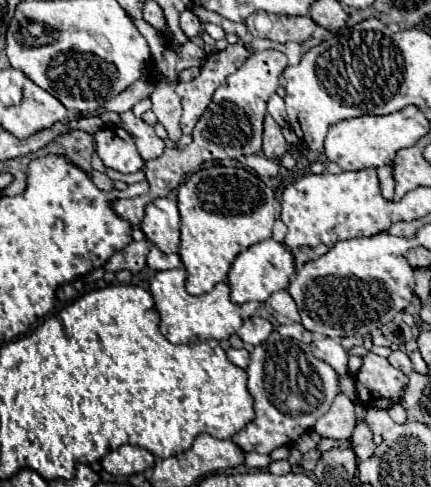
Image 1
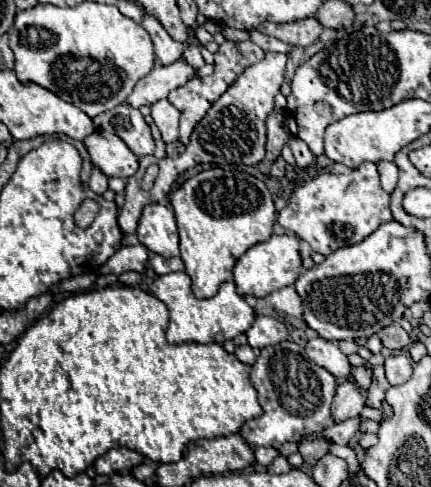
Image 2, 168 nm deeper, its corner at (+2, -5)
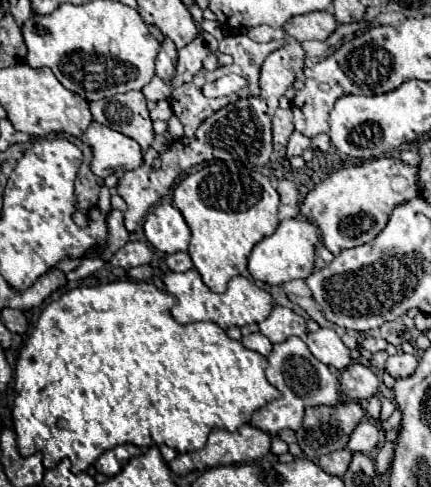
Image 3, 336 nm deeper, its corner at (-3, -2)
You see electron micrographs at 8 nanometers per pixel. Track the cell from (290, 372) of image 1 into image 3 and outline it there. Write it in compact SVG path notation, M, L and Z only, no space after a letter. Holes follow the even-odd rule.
M291 337L279 345L273 347L273 353L269 355L269 365L267 365L267 379L271 385L275 385L281 391L281 399L275 399L255 411L251 417L251 425L267 431L269 435L277 435L281 429L299 429L299 423L303 419L303 411L309 405L335 405L339 397L339 381L335 373L323 365L319 359L313 357L309 347L299 339Z

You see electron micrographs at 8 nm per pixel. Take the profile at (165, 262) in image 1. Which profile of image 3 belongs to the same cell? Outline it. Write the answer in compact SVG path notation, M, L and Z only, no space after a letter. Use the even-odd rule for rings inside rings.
M173 253L173 255L167 255L165 263L167 263L167 267L171 271L189 271L189 269L193 269L193 261L191 261L189 253Z

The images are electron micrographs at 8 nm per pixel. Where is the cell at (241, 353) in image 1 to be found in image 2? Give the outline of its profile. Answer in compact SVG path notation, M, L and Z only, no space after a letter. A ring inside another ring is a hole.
M248 344L238 346L238 348L236 348L236 352L234 352L234 356L236 356L242 364L248 364L248 366L252 366L252 364L254 364L254 360L256 360L256 354L254 354L254 350L252 350Z

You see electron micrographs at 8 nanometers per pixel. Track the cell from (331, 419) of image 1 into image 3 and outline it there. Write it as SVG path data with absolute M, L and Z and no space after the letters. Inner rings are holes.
M351 363L341 373L341 393L347 399L353 399L353 401L369 399L377 393L377 387L379 387L377 375L373 373L371 367L363 363Z

